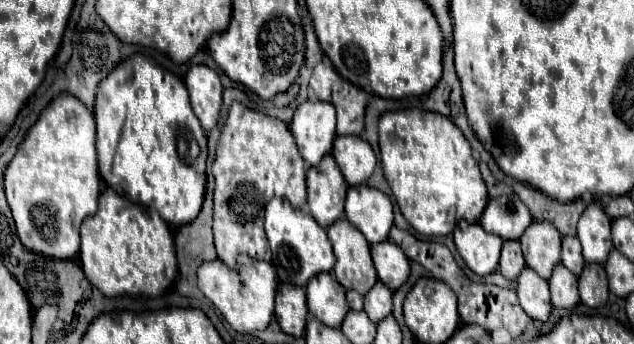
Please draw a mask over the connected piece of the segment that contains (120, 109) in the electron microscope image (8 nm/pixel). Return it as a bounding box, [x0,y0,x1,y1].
[95,55,207,227]

